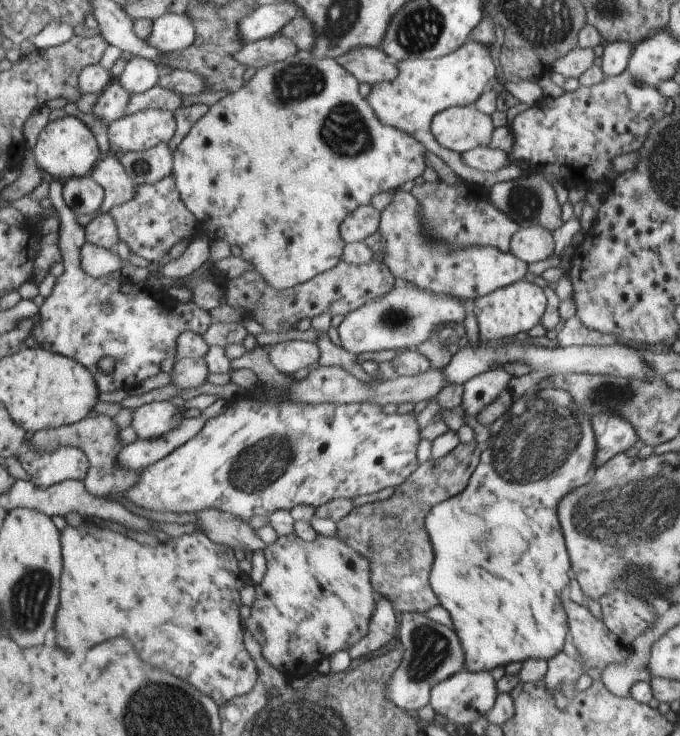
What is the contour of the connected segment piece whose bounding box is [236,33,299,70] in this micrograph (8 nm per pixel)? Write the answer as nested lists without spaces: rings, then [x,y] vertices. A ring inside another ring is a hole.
[[[279,33],[256,42],[250,42],[238,52],[236,58],[240,65],[244,64],[244,66],[254,67],[258,70],[264,66],[270,66],[274,62],[295,57],[298,51],[298,47],[292,40]]]

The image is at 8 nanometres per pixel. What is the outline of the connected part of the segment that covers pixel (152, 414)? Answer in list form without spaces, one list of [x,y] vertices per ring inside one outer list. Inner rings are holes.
[[[152,402],[135,410],[134,425],[138,440],[156,440],[180,428],[185,409],[168,402]]]

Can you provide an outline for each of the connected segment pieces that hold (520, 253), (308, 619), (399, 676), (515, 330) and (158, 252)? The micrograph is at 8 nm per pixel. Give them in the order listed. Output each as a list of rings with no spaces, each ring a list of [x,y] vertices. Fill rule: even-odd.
[[[528,226],[519,228],[510,240],[510,254],[522,262],[534,263],[554,254],[552,232],[545,227]]]
[[[297,535],[278,536],[263,554],[266,558],[266,571],[262,582],[255,585],[256,597],[250,607],[250,617],[244,620],[246,630],[255,637],[262,649],[264,659],[291,682],[314,672],[316,664],[330,654],[346,651],[350,640],[356,646],[370,634],[370,622],[379,597],[373,587],[374,562],[368,562],[362,554],[346,546],[337,537],[318,535],[313,541],[304,542]]]
[[[404,612],[399,616],[400,641],[404,660],[386,684],[386,698],[408,714],[417,713],[430,701],[430,690],[464,669],[464,652],[453,630],[438,624],[419,612]]]
[[[530,280],[514,282],[510,286],[496,290],[494,293],[476,298],[470,302],[478,324],[479,343],[498,341],[506,337],[515,336],[520,332],[528,332],[532,326],[540,323],[544,310],[548,309],[548,299],[545,290]]]
[[[176,176],[164,178],[156,185],[138,187],[138,196],[123,206],[114,206],[111,213],[116,220],[120,240],[128,242],[131,252],[150,261],[160,261],[170,250],[186,238],[196,237],[201,230],[198,218],[185,204]]]

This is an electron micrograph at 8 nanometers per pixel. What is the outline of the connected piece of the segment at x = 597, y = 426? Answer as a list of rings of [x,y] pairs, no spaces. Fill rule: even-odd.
[[[602,412],[592,418],[597,458],[594,470],[602,466],[616,454],[630,450],[638,442],[638,434],[632,424],[628,424],[620,414]]]

